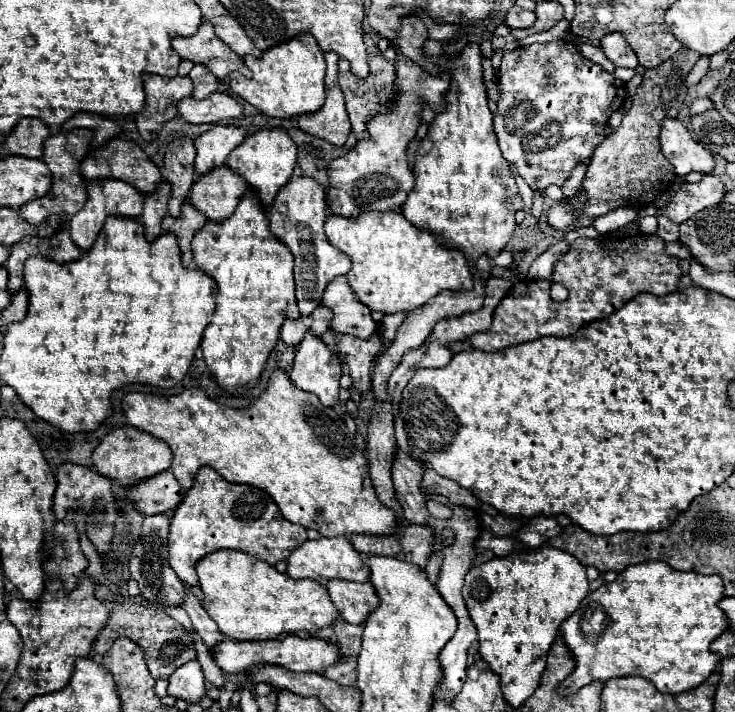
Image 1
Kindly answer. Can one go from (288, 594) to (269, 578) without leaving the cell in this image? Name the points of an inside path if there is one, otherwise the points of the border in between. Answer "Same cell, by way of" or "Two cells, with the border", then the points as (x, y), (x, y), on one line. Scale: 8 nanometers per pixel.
Same cell, by way of (274, 592)

